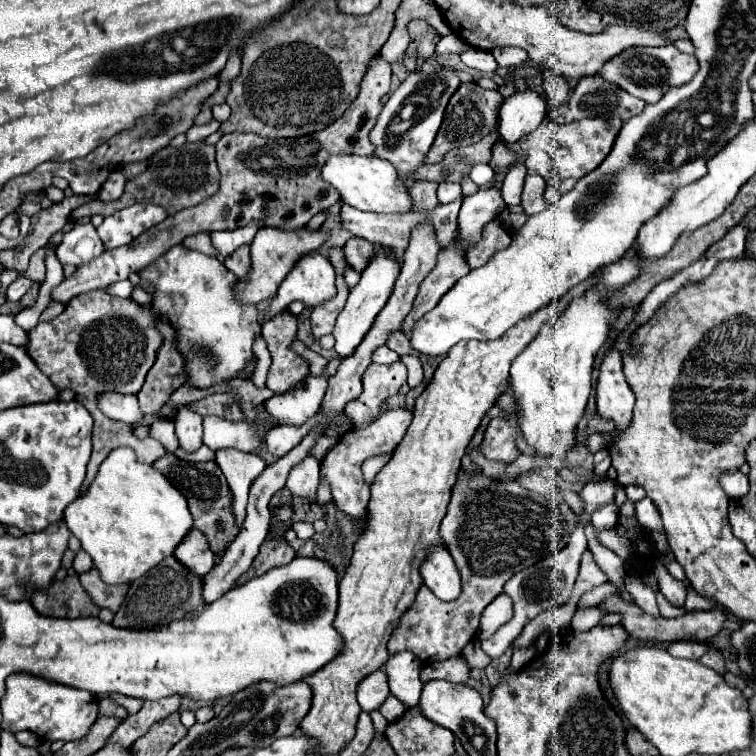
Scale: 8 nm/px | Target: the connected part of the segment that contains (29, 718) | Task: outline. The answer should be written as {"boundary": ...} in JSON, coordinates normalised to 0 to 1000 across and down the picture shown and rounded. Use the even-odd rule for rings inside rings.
{"boundary":[[[22,889],[15,892],[7,899],[7,921],[1,923],[1,966],[9,968],[25,968],[25,966],[38,966],[54,974],[57,979],[73,981],[73,979],[107,979],[110,974],[118,971],[120,958],[131,950],[131,934],[128,934],[128,921],[118,918],[112,913],[102,913],[86,905],[75,905],[60,897],[49,897],[36,889]],[[57,937],[65,937],[67,944],[60,950]]]}

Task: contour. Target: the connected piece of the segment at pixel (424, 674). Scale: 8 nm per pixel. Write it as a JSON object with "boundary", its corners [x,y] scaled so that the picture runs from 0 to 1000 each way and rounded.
{"boundary":[[[610,865],[594,870],[594,873],[583,873],[583,876],[570,876],[557,886],[557,902],[567,902],[567,899],[594,899],[602,905],[615,905],[620,899],[620,878],[615,876],[615,870]]]}

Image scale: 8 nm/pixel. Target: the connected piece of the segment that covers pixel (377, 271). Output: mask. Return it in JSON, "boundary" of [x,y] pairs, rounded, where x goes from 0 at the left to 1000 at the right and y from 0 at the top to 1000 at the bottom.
{"boundary":[[[499,333],[496,341],[488,347],[488,352],[480,357],[475,376],[462,386],[459,402],[451,410],[451,415],[446,418],[446,429],[443,429],[443,437],[440,437],[440,444],[443,444],[443,466],[451,474],[467,471],[470,460],[478,455],[480,444],[493,431],[496,418],[504,413],[504,407],[509,405],[509,399],[515,397],[515,392],[520,386],[520,376],[522,376],[525,365],[528,365],[528,354],[530,354],[530,349],[525,349],[522,344],[512,341],[507,333]]]}

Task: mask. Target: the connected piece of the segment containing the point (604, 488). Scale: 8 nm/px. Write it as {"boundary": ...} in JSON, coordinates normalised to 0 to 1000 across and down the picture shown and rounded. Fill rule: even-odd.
{"boundary":[[[800,635],[800,638],[792,638],[792,640],[774,640],[774,646],[769,648],[769,659],[774,661],[776,683],[782,683],[790,669],[811,664],[811,659],[813,659],[813,638]]]}

